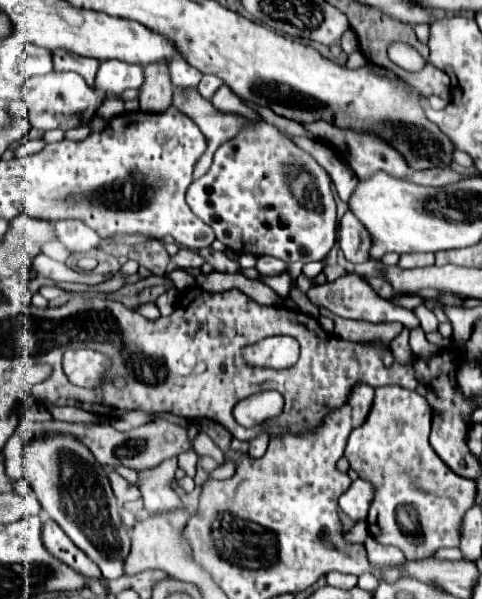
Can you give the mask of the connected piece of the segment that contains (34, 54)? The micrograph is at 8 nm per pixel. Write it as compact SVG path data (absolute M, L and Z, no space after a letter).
M29 44L27 48L27 56L23 56L23 60L27 62L25 68L21 66L21 70L27 72L27 76L35 76L35 74L47 74L53 70L53 62L51 62L51 50L47 48L39 48Z

